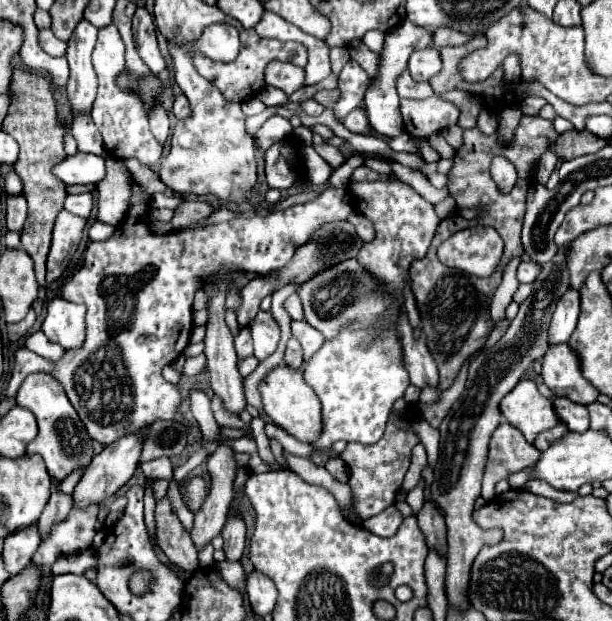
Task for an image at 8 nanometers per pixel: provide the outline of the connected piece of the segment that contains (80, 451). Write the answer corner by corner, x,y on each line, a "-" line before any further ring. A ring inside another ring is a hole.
30,373
18,389
16,403
22,405
24,409
30,409
36,415
38,435
28,445
28,453
30,455
38,453
44,459
46,469
52,477
64,479
74,469
88,467
88,463
92,461
92,439
86,433
82,421
78,419
76,409
68,401
64,387
52,375
48,375
48,373

